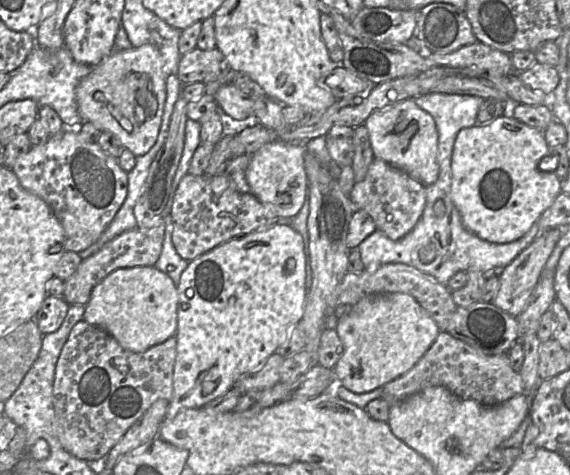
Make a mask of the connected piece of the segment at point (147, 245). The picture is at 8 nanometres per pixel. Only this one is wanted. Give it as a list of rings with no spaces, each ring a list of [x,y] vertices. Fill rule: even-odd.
[[[160,215],[151,220],[151,227],[135,227],[125,231],[108,241],[95,254],[82,259],[76,271],[65,282],[64,299],[69,305],[86,305],[90,299],[92,289],[107,275],[119,268],[138,266],[154,266],[157,262],[164,239],[165,220]]]

